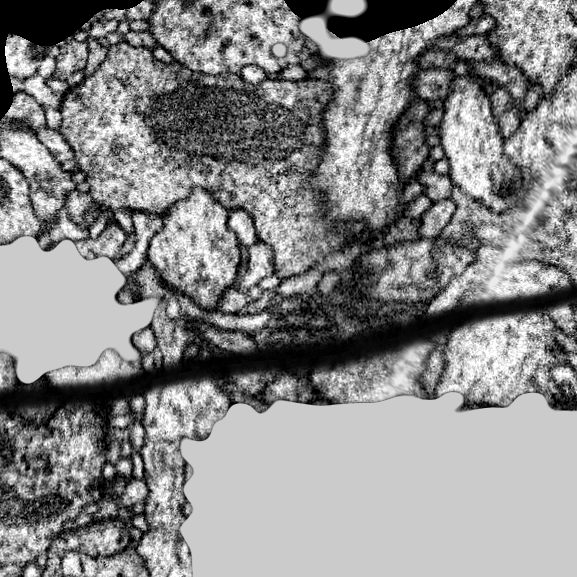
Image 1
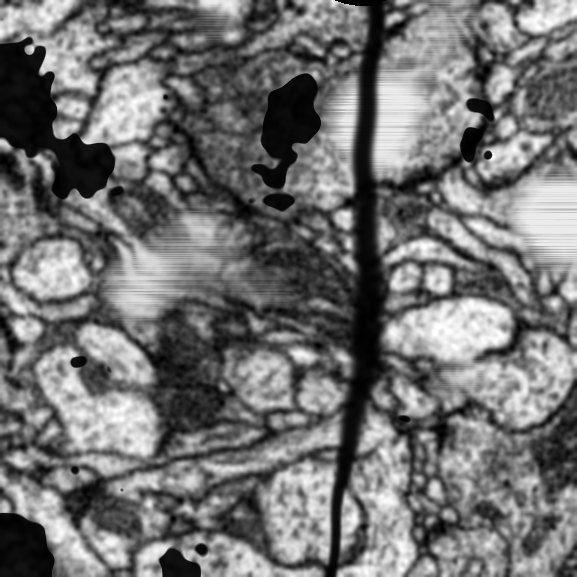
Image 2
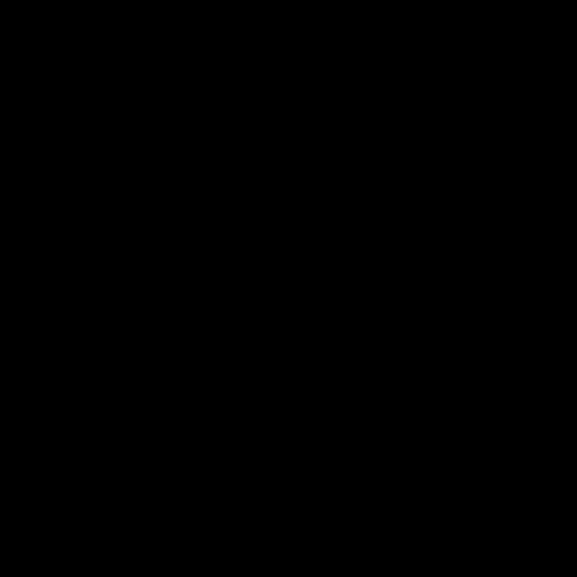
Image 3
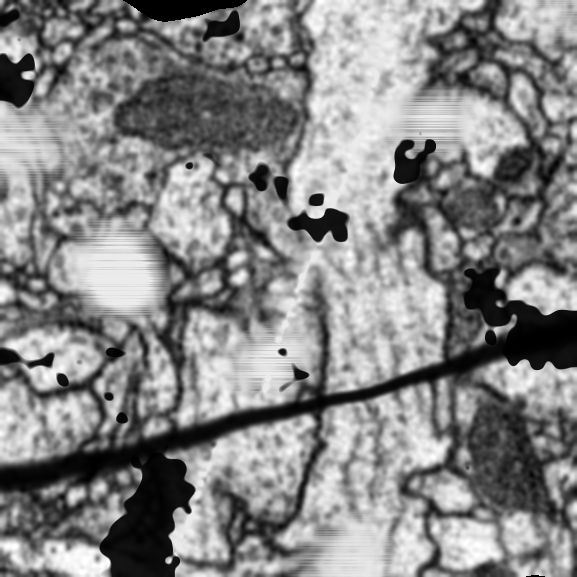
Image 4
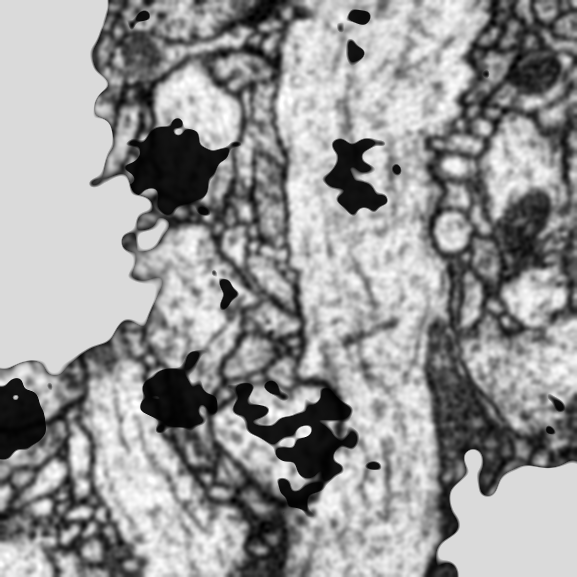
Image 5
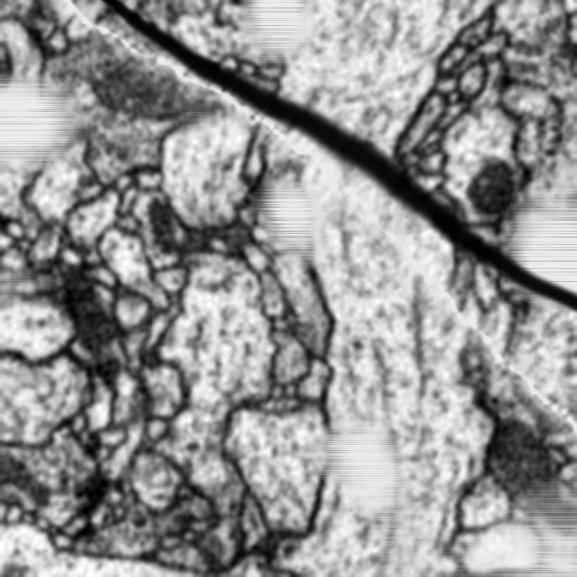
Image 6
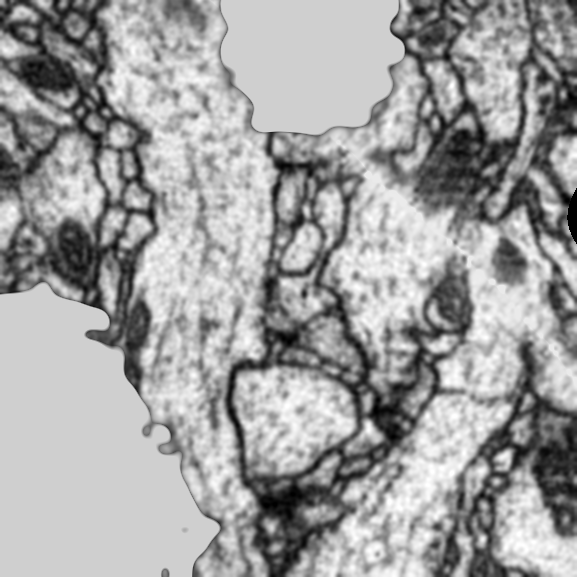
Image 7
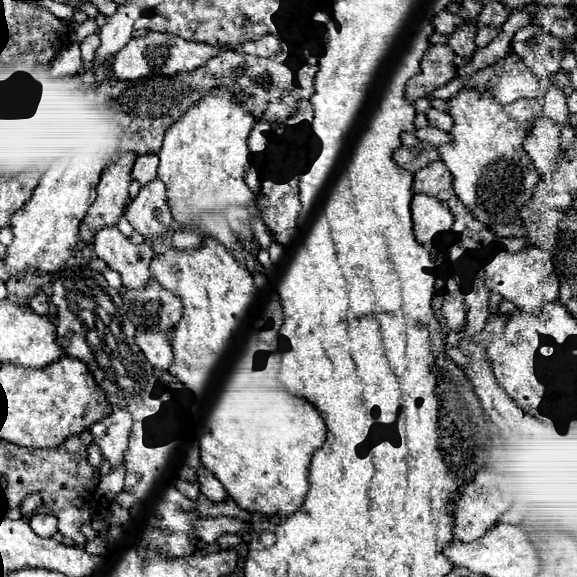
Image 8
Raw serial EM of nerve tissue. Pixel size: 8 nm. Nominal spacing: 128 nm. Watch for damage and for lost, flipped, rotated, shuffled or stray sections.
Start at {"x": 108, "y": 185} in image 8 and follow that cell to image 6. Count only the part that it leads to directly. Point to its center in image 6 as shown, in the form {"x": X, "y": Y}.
{"x": 88, "y": 221}

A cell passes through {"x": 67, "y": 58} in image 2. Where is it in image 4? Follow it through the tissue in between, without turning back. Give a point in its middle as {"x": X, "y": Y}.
{"x": 545, "y": 4}

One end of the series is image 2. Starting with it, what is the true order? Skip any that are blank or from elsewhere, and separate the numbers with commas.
2, 1, 4, 6, 8, 5, 7

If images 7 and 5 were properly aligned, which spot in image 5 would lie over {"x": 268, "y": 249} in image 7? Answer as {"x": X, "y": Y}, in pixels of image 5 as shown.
{"x": 301, "y": 263}

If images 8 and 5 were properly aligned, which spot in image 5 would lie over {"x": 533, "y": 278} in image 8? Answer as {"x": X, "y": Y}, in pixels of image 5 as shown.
{"x": 540, "y": 292}

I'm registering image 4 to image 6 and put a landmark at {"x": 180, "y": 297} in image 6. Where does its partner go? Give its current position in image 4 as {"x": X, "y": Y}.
{"x": 170, "y": 330}

